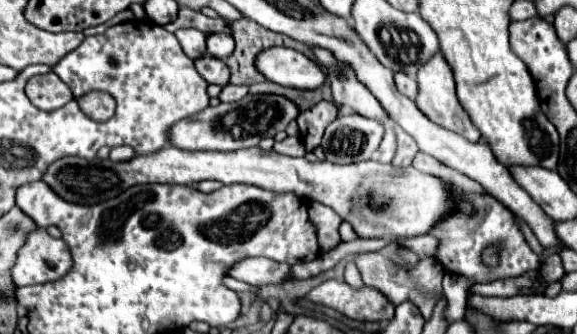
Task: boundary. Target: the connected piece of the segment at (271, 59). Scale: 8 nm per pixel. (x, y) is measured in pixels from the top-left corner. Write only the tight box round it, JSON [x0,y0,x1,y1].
[257,47,325,89]

